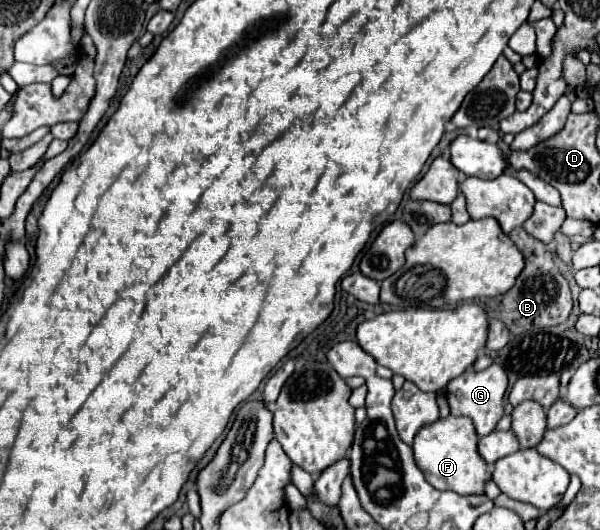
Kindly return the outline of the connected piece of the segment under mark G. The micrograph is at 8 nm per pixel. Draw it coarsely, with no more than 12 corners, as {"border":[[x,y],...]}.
{"border":[[500,364],[446,386],[450,412],[486,436],[504,414]]}

